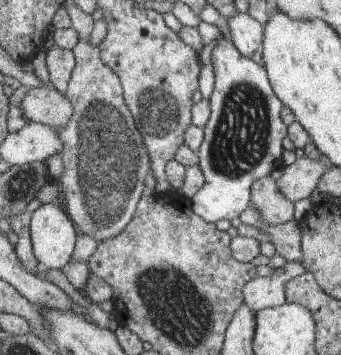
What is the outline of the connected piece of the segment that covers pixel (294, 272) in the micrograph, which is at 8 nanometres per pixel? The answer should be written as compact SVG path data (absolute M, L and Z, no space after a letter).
M288 261L272 277L254 278L243 292L245 304L254 312L273 308L285 302L284 284L296 276L301 276L306 270L300 262Z

